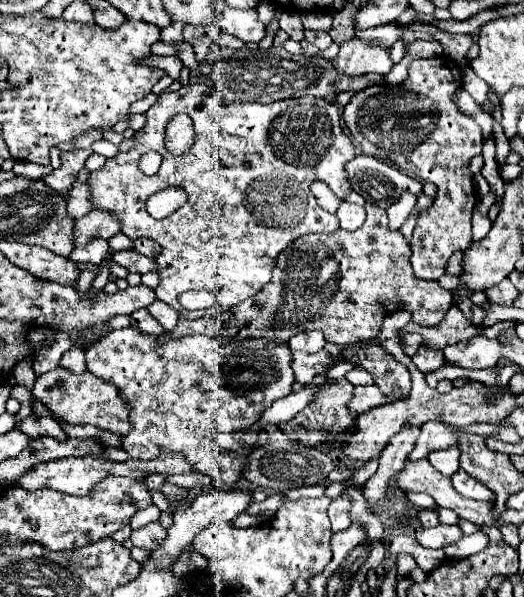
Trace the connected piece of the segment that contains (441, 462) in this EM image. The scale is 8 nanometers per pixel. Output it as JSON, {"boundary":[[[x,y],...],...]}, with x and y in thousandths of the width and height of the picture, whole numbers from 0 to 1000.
{"boundary":[[[865,749],[857,755],[830,755],[815,769],[849,799],[861,799],[865,792],[876,789],[876,752],[872,749]]]}

